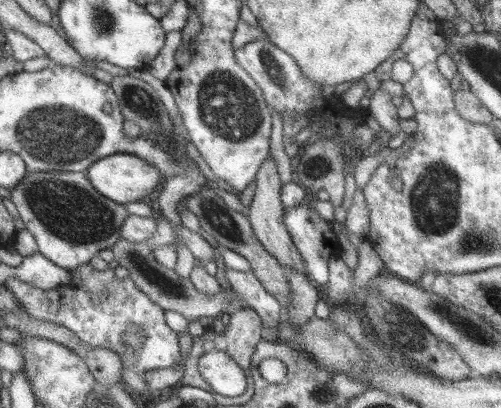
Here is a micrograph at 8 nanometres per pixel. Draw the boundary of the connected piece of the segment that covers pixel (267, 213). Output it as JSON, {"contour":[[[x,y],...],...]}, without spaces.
{"contour":[[[267,156],[265,162],[261,164],[257,176],[255,176],[255,194],[253,194],[253,200],[249,204],[249,212],[247,212],[247,218],[253,226],[253,232],[255,232],[255,240],[261,244],[261,248],[265,252],[269,252],[269,256],[273,256],[279,266],[283,268],[293,268],[297,272],[301,272],[303,276],[307,274],[307,268],[305,268],[305,262],[299,254],[299,250],[295,248],[293,240],[291,240],[291,234],[287,232],[285,224],[283,224],[283,202],[279,202],[279,176],[277,176],[277,170],[275,170],[275,164],[273,164],[273,158]]]}

